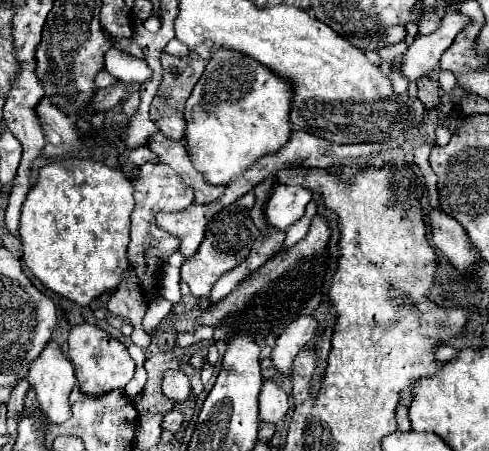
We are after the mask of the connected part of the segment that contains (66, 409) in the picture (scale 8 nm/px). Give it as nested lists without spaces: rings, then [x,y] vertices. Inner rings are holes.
[[[53,339],[29,365],[27,381],[51,423],[63,423],[71,417],[69,393],[77,385],[77,379],[71,361],[65,359],[61,347]]]

